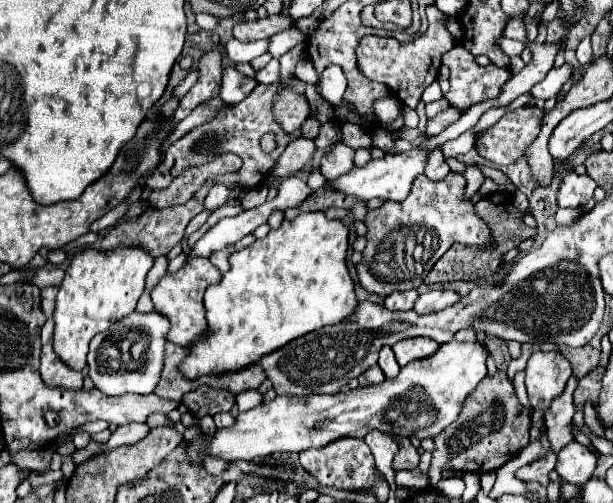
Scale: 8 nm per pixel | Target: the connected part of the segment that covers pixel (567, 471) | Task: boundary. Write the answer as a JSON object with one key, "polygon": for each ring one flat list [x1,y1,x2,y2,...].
{"polygon":[[571,442,557,454,557,474,561,480,577,486,585,486,597,466,597,458,593,452,589,452,583,444]]}

